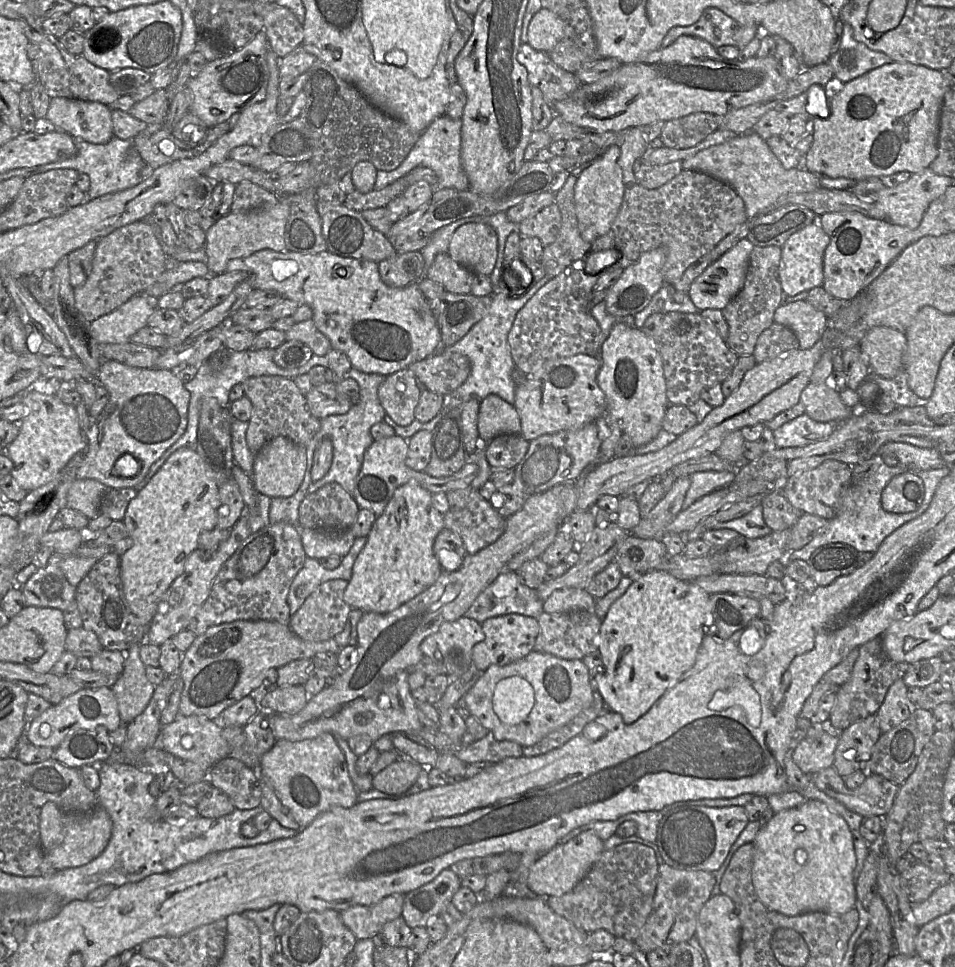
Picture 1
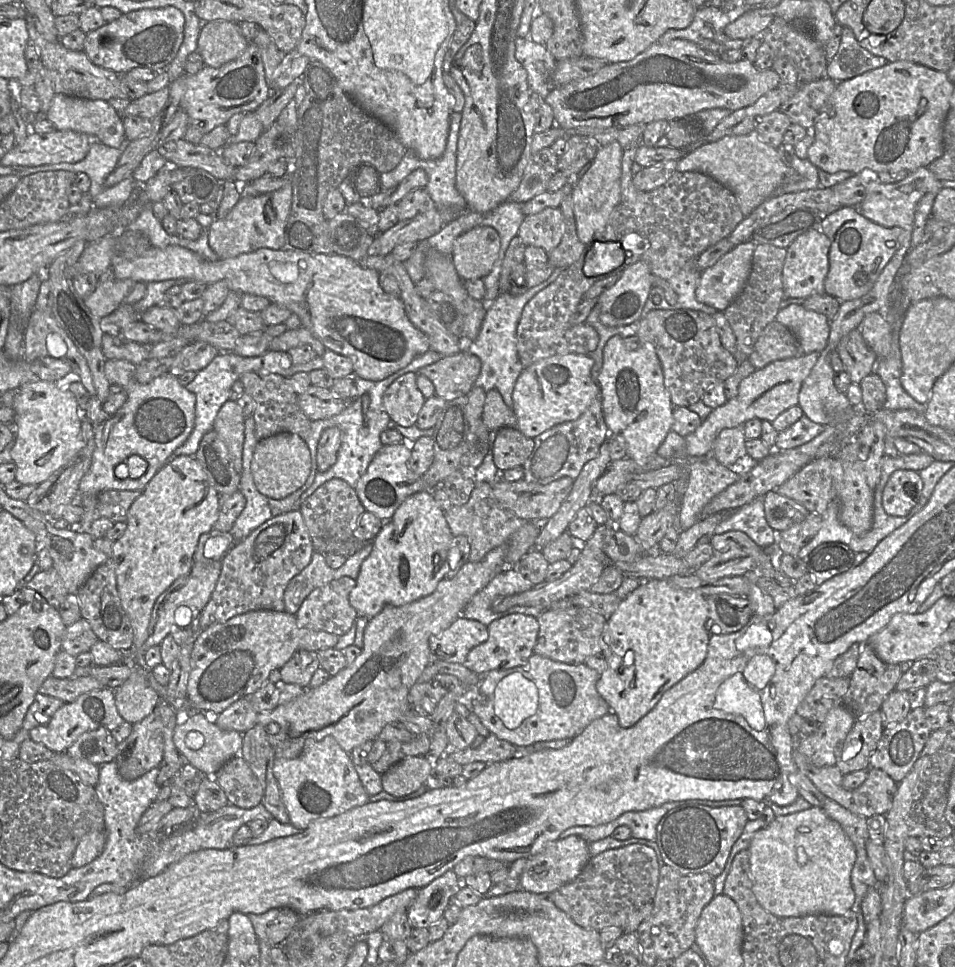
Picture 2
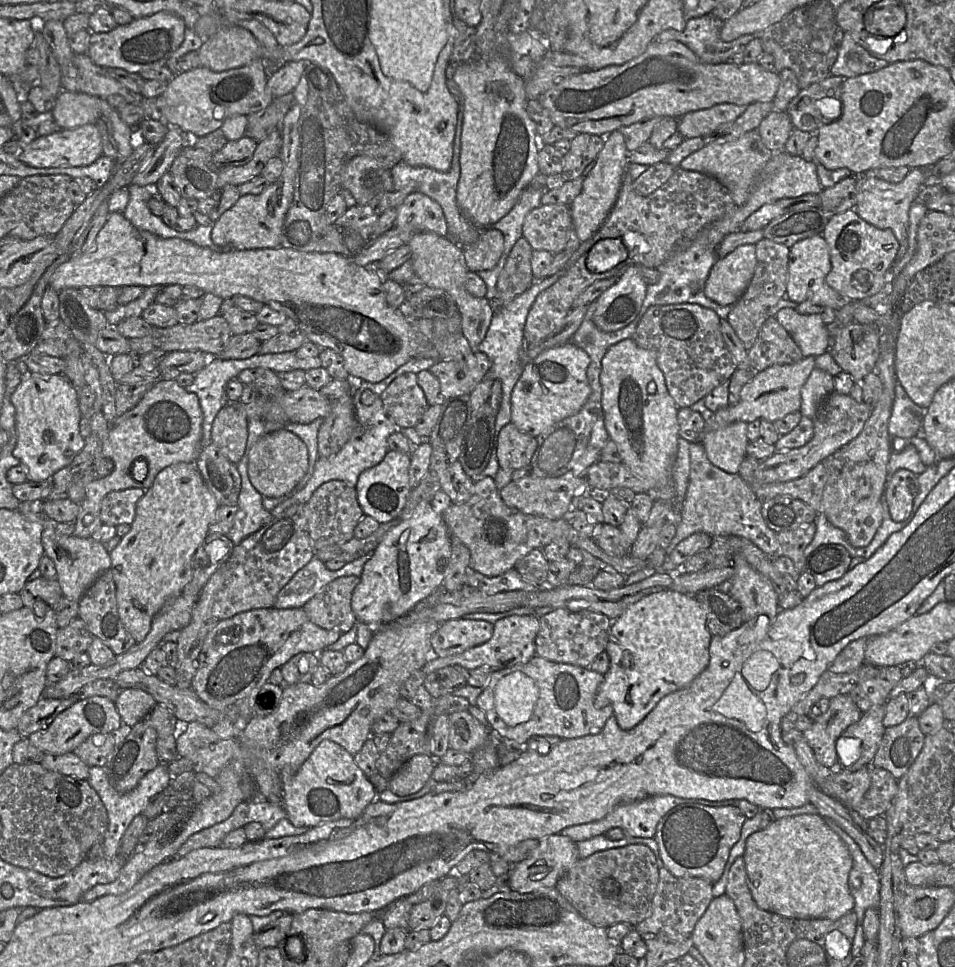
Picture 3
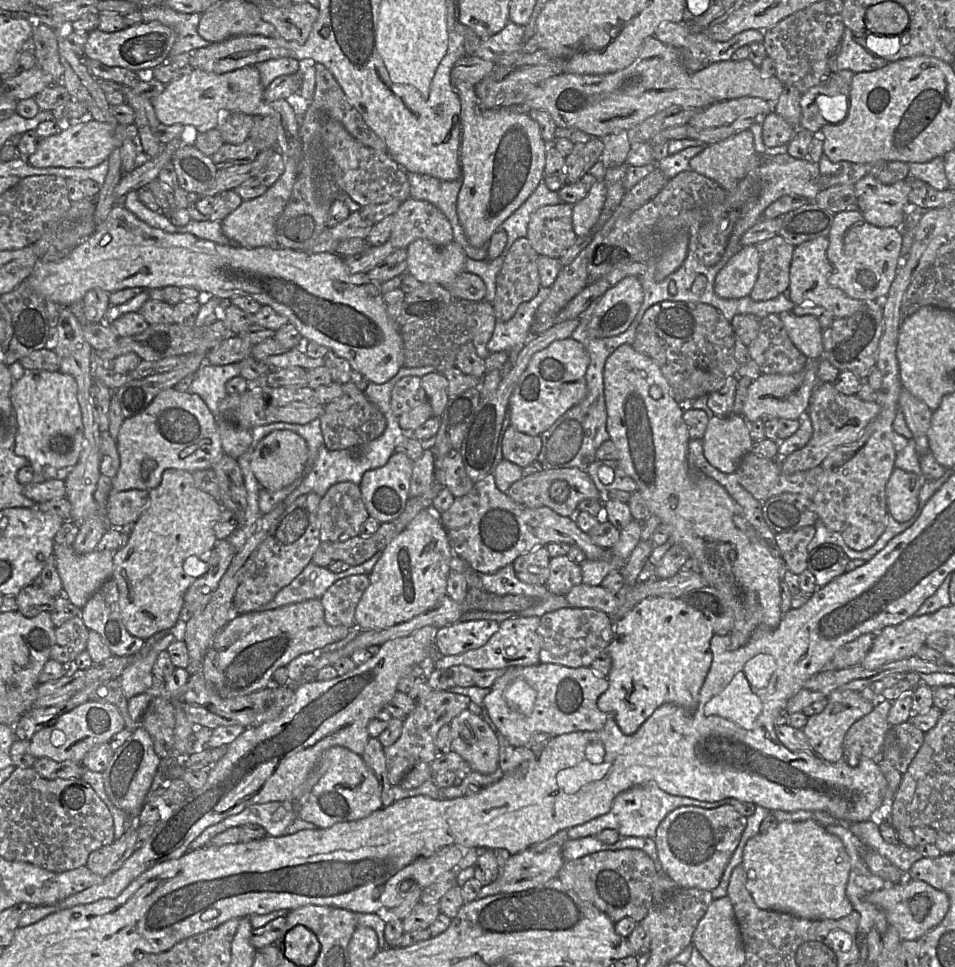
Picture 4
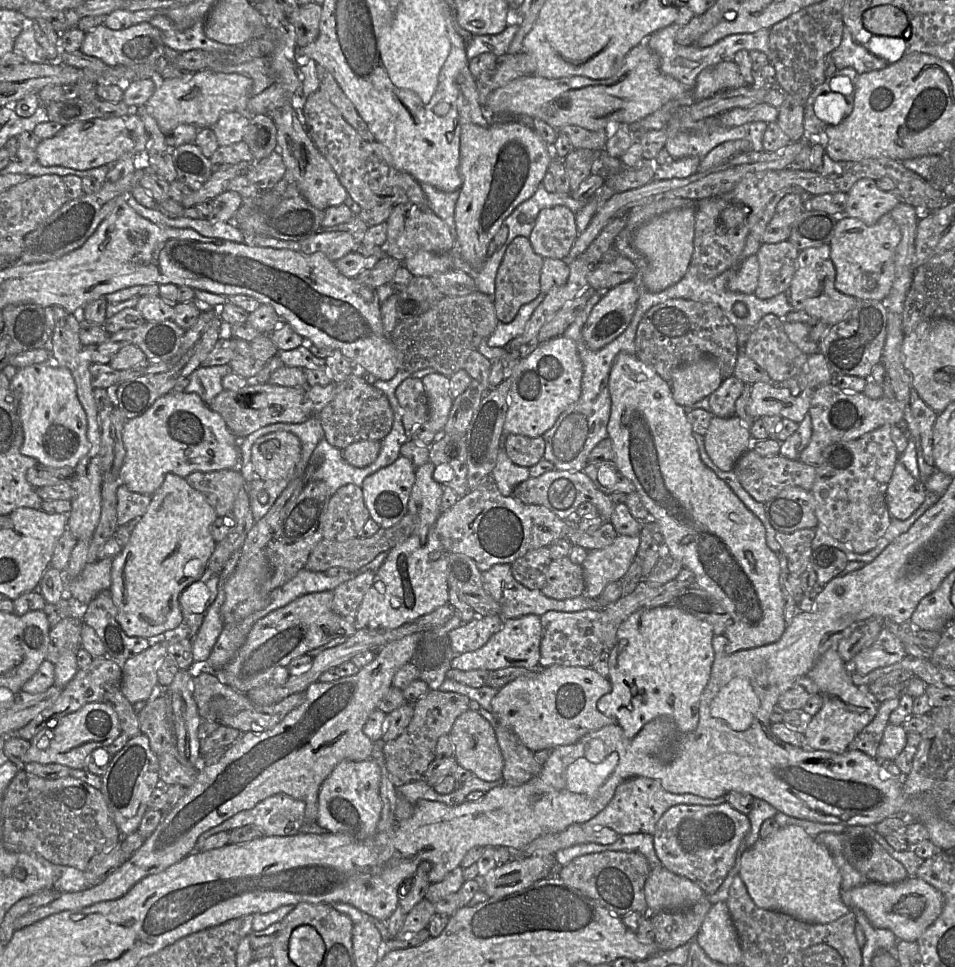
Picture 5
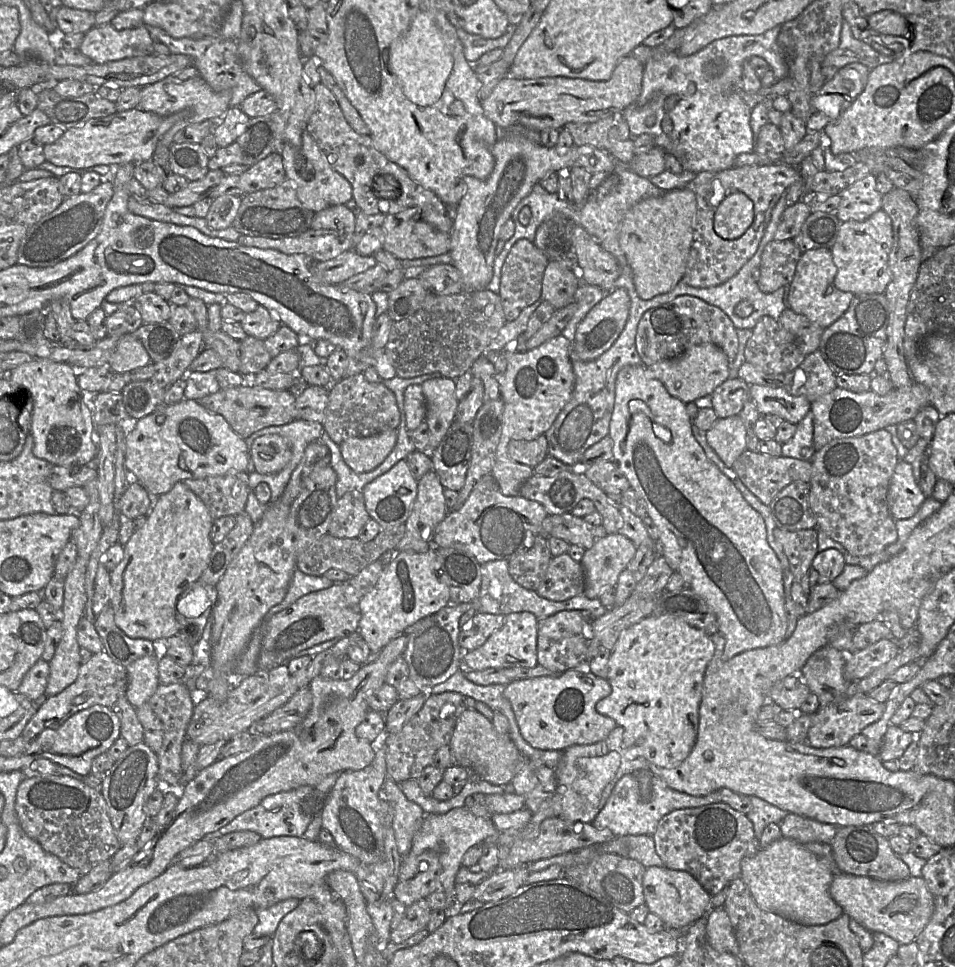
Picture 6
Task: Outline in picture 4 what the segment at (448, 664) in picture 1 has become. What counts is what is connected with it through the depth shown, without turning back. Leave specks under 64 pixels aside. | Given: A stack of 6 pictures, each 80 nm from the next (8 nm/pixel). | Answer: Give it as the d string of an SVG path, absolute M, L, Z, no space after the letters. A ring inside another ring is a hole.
M494 620L458 621L439 628L435 648L441 656L458 655L485 645L497 632L500 623Z

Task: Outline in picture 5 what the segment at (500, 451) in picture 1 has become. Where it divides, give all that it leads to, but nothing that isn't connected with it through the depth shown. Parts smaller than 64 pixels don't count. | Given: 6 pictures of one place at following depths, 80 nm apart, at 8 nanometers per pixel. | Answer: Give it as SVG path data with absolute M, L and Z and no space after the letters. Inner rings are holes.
M509 434L506 438L505 449L515 465L530 468L543 458L545 442L542 436L531 438Z

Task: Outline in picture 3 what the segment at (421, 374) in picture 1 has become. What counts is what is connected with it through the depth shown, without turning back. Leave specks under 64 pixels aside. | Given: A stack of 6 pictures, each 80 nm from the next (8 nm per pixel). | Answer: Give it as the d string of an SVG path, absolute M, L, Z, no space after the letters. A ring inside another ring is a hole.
M475 353L476 365L467 370L464 362L455 360L438 361L428 370L438 378L440 393L444 399L470 394L485 377L491 361L485 353Z

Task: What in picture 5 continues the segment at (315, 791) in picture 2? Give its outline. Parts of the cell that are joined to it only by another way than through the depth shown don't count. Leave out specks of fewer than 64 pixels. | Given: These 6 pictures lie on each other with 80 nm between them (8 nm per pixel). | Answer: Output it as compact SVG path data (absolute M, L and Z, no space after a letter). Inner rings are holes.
M372 759L343 760L338 763L319 790L316 823L328 832L345 833L358 840L373 836L377 831L382 812L380 779L381 768Z

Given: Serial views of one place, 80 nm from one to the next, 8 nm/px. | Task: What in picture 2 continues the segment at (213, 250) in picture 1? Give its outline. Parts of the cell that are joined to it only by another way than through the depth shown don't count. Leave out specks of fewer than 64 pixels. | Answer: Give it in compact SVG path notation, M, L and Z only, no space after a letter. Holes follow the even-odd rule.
M289 179L278 190L258 196L241 197L222 219L209 227L209 246L219 259L233 258L260 248L284 249L284 231L292 204L293 185Z

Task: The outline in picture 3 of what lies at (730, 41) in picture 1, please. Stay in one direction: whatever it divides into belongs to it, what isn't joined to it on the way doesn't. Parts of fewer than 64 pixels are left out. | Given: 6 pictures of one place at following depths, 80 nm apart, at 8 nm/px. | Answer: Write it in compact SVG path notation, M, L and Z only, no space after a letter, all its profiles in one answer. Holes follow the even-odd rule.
M706 14L687 20L685 29L678 31L667 29L661 32L656 41L665 43L669 40L679 41L688 46L699 59L708 64L725 63L741 47L745 47L755 37L762 38L763 31L745 34L731 42L725 42L720 37L720 31L725 21Z

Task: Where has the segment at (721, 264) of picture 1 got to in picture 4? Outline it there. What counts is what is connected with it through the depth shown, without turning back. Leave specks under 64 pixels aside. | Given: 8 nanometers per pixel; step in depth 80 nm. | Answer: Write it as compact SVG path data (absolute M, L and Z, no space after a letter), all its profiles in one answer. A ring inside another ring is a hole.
M756 245L743 246L716 275L715 293L724 299L749 296L757 281L759 265Z

